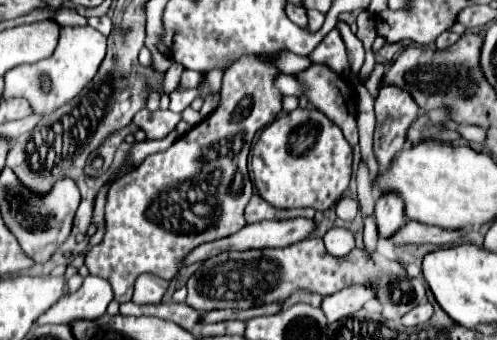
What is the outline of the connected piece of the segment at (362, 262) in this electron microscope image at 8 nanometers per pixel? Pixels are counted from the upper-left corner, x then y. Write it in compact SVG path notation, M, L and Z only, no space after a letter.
M307 238L287 248L261 248L245 252L221 252L207 258L199 270L187 280L187 304L199 312L217 308L251 308L261 304L283 304L293 292L305 290L311 294L331 296L355 284L375 284L382 304L383 318L401 320L413 306L425 300L425 284L419 278L409 278L401 264L385 256L369 256L363 248L355 248L343 258L331 256L321 238Z

